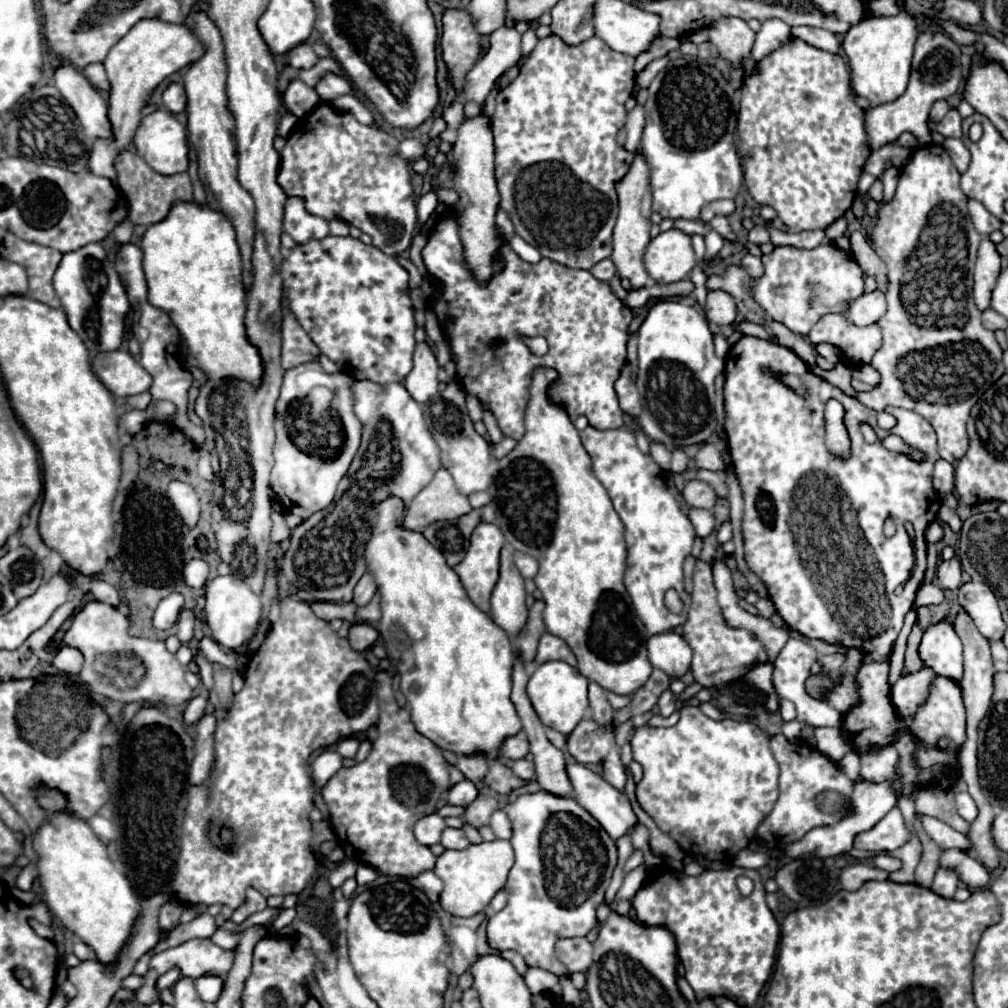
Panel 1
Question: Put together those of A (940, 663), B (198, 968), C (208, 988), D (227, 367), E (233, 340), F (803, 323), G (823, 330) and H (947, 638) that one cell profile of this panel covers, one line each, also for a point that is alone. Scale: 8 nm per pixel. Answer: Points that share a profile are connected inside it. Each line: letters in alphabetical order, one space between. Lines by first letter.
A H
B
C
D E
F
G

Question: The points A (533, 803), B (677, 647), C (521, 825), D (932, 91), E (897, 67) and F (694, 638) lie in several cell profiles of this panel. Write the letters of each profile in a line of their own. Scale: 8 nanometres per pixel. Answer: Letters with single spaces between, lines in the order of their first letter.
A C
B
D
E
F

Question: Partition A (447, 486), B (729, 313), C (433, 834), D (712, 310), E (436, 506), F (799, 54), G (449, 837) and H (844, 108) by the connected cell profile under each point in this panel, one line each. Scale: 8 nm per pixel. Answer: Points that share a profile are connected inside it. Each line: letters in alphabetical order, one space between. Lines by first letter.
A E
B D
C
F H
G

